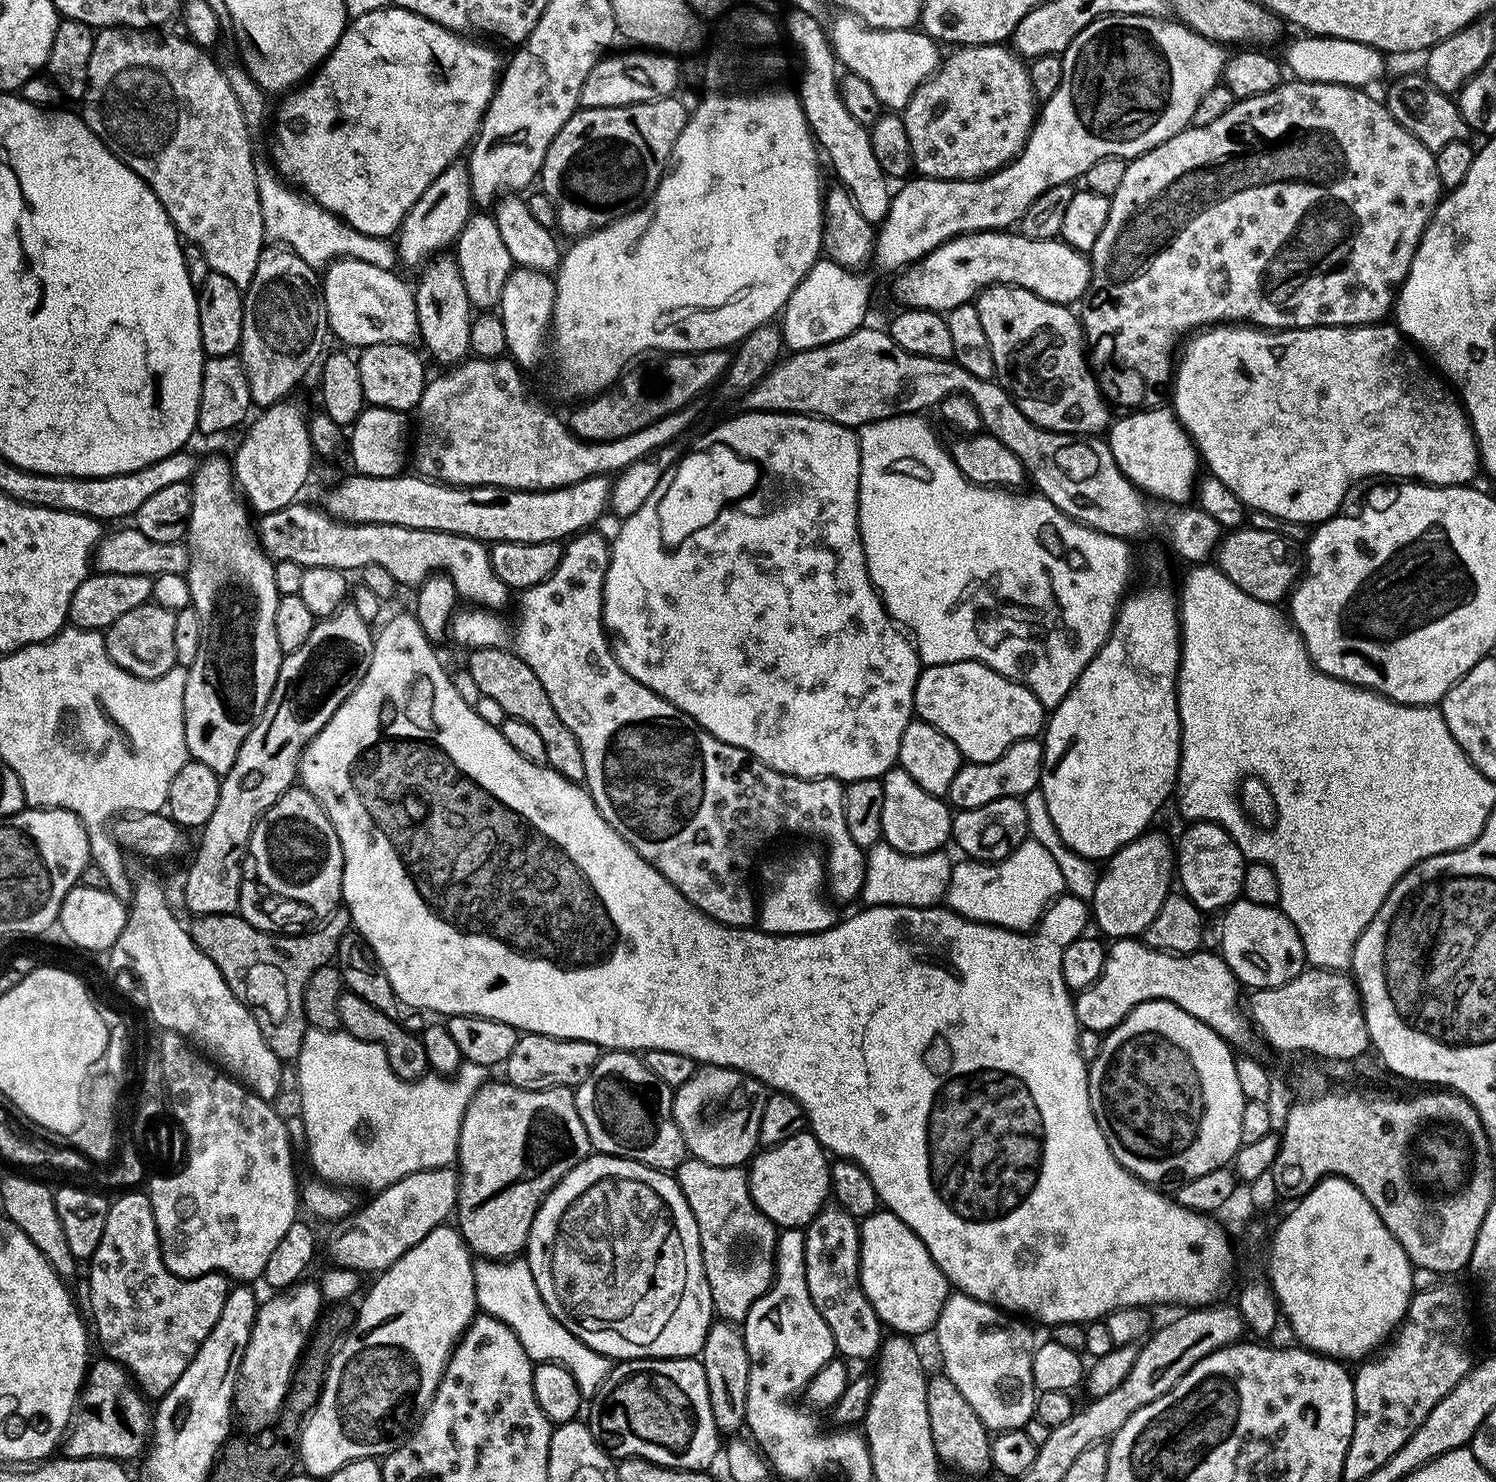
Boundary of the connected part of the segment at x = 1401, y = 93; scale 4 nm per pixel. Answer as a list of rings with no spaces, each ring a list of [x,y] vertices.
[[[1423,74],[1398,77],[1388,88],[1386,107],[1394,122],[1414,134],[1414,138],[1418,138],[1418,142],[1422,142],[1422,146],[1429,148],[1433,154],[1449,142],[1469,139],[1470,129],[1462,118],[1459,103],[1449,93],[1438,90]]]

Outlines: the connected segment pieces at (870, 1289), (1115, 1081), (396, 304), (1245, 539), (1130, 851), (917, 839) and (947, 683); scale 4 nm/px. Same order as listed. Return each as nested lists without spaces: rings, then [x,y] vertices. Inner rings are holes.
[[[877,1210],[872,1216],[863,1217],[859,1221],[860,1226],[860,1285],[870,1298],[870,1304],[878,1314],[881,1325],[885,1329],[904,1337],[917,1338],[923,1332],[931,1333],[936,1327],[938,1318],[942,1314],[942,1306],[947,1302],[950,1295],[950,1285],[947,1278],[944,1277],[944,1271],[937,1266],[930,1250],[902,1222],[887,1210]]]
[[[1147,1000],[1146,1002],[1138,1004],[1136,1009],[1117,1028],[1112,1028],[1106,1033],[1102,1039],[1101,1049],[1098,1050],[1097,1057],[1094,1058],[1092,1063],[1088,1064],[1088,1097],[1092,1103],[1092,1113],[1096,1116],[1096,1121],[1098,1121],[1101,1128],[1103,1128],[1104,1136],[1108,1140],[1108,1145],[1116,1161],[1126,1171],[1135,1174],[1139,1180],[1143,1180],[1153,1186],[1159,1185],[1159,1180],[1166,1179],[1171,1172],[1177,1172],[1180,1178],[1191,1178],[1193,1176],[1201,1176],[1202,1174],[1210,1174],[1210,1170],[1231,1165],[1236,1153],[1240,1150],[1242,1110],[1244,1109],[1246,1101],[1242,1094],[1242,1086],[1238,1086],[1236,1056],[1234,1055],[1233,1045],[1229,1044],[1227,1040],[1223,1040],[1210,1026],[1198,1022],[1198,1018],[1186,1014],[1186,1010],[1182,1010],[1165,1000]],[[1172,1051],[1176,1051],[1180,1056],[1188,1056],[1192,1064],[1192,1072],[1200,1082],[1200,1096],[1204,1108],[1200,1116],[1200,1125],[1197,1126],[1196,1133],[1193,1136],[1188,1132],[1172,1132]]]
[[[341,258],[327,265],[322,272],[322,295],[331,335],[352,350],[379,344],[415,345],[420,334],[416,294],[411,283],[396,275],[393,270],[357,260]]]
[[[1241,526],[1221,539],[1214,564],[1222,574],[1226,574],[1226,578],[1230,578],[1230,582],[1234,582],[1234,586],[1238,586],[1238,590],[1250,594],[1250,598],[1279,605],[1302,575],[1302,556],[1296,553],[1296,549],[1295,543],[1285,540],[1278,533]]]
[[[1149,830],[1111,856],[1106,867],[1099,873],[1097,889],[1090,901],[1091,919],[1105,932],[1105,937],[1116,940],[1143,937],[1158,910],[1162,910],[1162,902],[1170,894],[1168,887],[1174,884],[1173,841]]]
[[[899,766],[892,768],[884,773],[882,777],[884,785],[882,786],[882,840],[883,843],[894,846],[902,854],[930,854],[939,852],[945,847],[944,843],[952,840],[952,818],[953,809],[941,797],[934,794],[926,794],[910,774]]]
[[[974,660],[927,665],[916,683],[914,702],[915,715],[934,726],[934,730],[942,730],[942,734],[946,734],[946,738],[958,746],[961,757],[973,764],[994,762],[994,758],[998,758],[1019,740],[1039,737],[1046,727],[1046,709],[1027,685],[1004,677],[990,666]]]

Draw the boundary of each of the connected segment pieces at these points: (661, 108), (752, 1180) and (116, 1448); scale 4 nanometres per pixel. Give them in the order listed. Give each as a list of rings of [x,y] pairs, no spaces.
[[[675,95],[658,97],[641,104],[580,108],[575,112],[566,126],[558,130],[554,142],[550,142],[550,150],[546,150],[546,158],[538,177],[539,187],[556,207],[559,231],[564,231],[568,238],[579,238],[587,232],[605,228],[607,224],[616,224],[621,218],[635,213],[635,200],[643,196],[651,197],[664,177],[678,142],[678,134],[682,134],[689,115]]]
[[[808,1130],[760,1151],[753,1155],[747,1169],[748,1192],[753,1202],[762,1214],[766,1214],[766,1218],[772,1220],[777,1229],[807,1228],[808,1223],[830,1200],[829,1153]]]
[[[99,1359],[91,1361],[78,1411],[62,1441],[62,1452],[69,1460],[93,1456],[129,1462],[147,1449],[154,1412],[136,1381],[117,1360]]]

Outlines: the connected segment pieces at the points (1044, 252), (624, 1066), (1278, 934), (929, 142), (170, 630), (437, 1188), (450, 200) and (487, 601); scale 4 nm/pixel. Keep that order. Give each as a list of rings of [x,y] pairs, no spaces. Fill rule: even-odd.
[[[997,230],[995,232],[967,232],[964,236],[956,236],[952,240],[946,240],[944,243],[933,249],[932,252],[927,252],[920,260],[909,263],[903,269],[904,272],[892,284],[892,292],[901,300],[901,305],[909,308],[925,308],[931,312],[947,314],[950,310],[954,310],[958,306],[975,301],[977,295],[986,288],[992,287],[994,284],[1010,284],[1013,288],[1025,288],[1026,290],[1038,294],[1038,298],[1046,298],[1055,304],[1063,304],[1065,306],[1075,305],[1075,300],[1079,301],[1081,297],[1087,293],[1088,285],[1092,283],[1092,265],[1089,257],[1081,252],[1078,248],[1072,248],[1069,244],[1065,244],[1063,240],[1057,238],[1055,240],[1035,240],[1034,238],[1026,238],[1020,235],[1016,230]]]
[[[608,1050],[598,1058],[598,1062],[594,1066],[594,1070],[590,1070],[590,1074],[575,1089],[576,1105],[578,1106],[578,1114],[582,1118],[582,1126],[586,1126],[586,1134],[590,1138],[593,1149],[597,1153],[606,1156],[621,1156],[627,1160],[634,1162],[642,1162],[651,1168],[657,1168],[659,1172],[671,1173],[686,1159],[686,1149],[682,1142],[682,1134],[678,1130],[678,1126],[672,1117],[672,1094],[673,1089],[666,1086],[666,1082],[662,1082],[662,1078],[657,1078],[651,1073],[650,1066],[646,1066],[646,1062],[635,1051],[632,1050]]]
[[[1241,898],[1235,904],[1229,904],[1223,916],[1224,925],[1220,928],[1220,948],[1218,947],[1218,952],[1219,955],[1224,957],[1228,969],[1235,974],[1237,981],[1245,989],[1255,990],[1257,988],[1282,986],[1304,971],[1306,967],[1304,943],[1298,934],[1298,930],[1290,922],[1290,918],[1286,918],[1286,914],[1280,911],[1279,907],[1270,904],[1255,904]]]
[[[974,44],[960,46],[949,52],[952,53],[948,57],[945,55],[939,61],[939,67],[936,71],[917,86],[911,100],[902,111],[906,138],[910,142],[910,150],[912,151],[912,167],[921,177],[929,180],[979,180],[992,175],[993,172],[999,172],[1001,168],[1011,164],[1020,155],[1029,134],[1032,132],[1032,125],[1038,119],[1038,101],[1030,86],[1028,64],[1011,47],[1004,44]]]
[[[149,602],[142,606],[134,607],[127,614],[122,614],[117,622],[105,629],[104,645],[110,658],[118,666],[122,666],[128,673],[134,674],[136,677],[153,680],[161,677],[162,674],[168,673],[174,668],[176,663],[176,653],[174,649],[174,620],[176,612],[166,609],[155,602]]]
[[[455,1167],[431,1168],[415,1172],[371,1197],[368,1205],[357,1207],[351,1216],[335,1221],[328,1236],[332,1264],[353,1272],[379,1274],[389,1268],[410,1246],[418,1246],[430,1230],[441,1227],[456,1210],[460,1177]]]
[[[453,162],[426,186],[422,198],[414,202],[414,206],[406,214],[400,224],[398,239],[394,247],[398,253],[398,260],[403,264],[423,265],[437,254],[451,249],[460,237],[462,226],[466,226],[468,217],[473,215],[472,191],[470,190],[470,174],[467,163]]]
[[[297,502],[259,517],[258,539],[273,561],[298,563],[305,570],[363,570],[369,564],[380,565],[394,576],[400,586],[419,586],[429,576],[443,574],[454,582],[457,593],[473,605],[500,610],[508,600],[510,589],[502,578],[496,576],[489,545],[483,540],[434,530],[414,530],[397,524],[349,524],[316,508]]]

